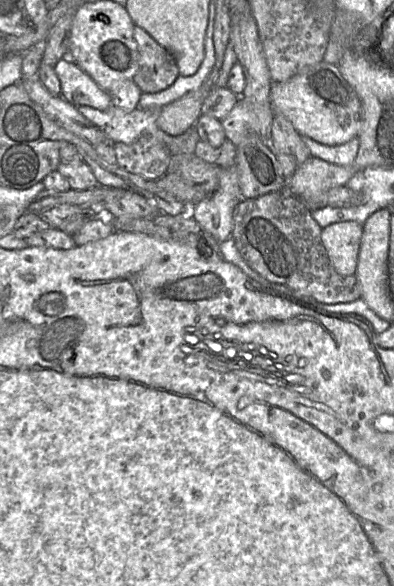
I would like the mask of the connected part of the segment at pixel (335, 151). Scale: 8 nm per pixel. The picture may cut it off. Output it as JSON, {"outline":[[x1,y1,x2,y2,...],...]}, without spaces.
{"outline":[[309,137,302,138,311,157,339,166,352,165,359,150,358,137,354,137,344,144,335,146,321,144]]}

